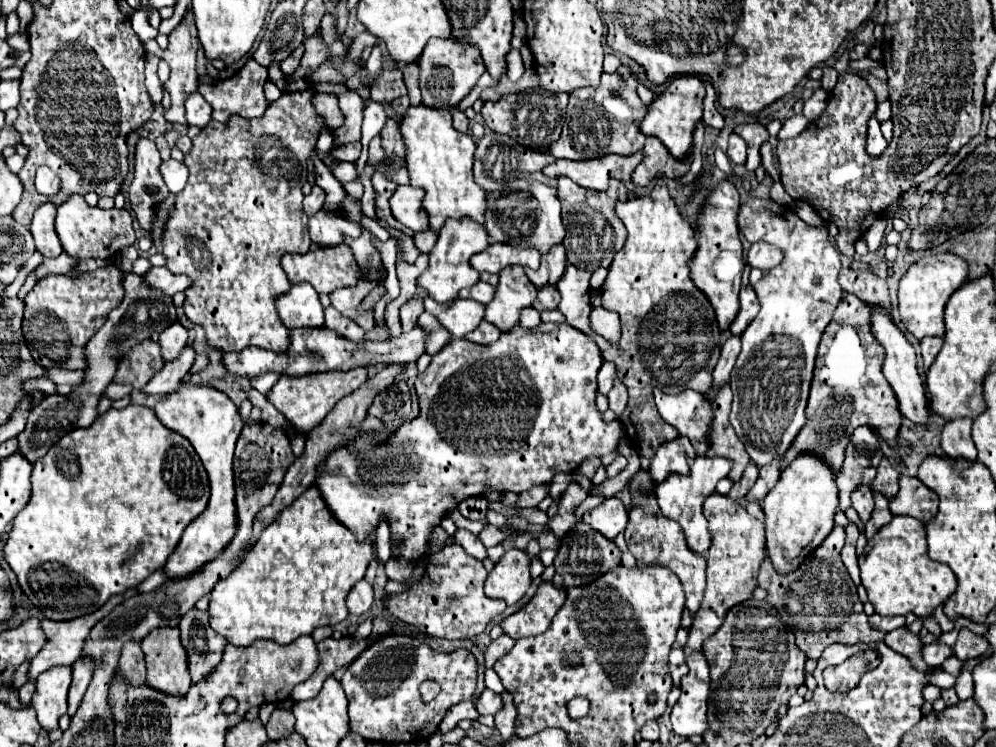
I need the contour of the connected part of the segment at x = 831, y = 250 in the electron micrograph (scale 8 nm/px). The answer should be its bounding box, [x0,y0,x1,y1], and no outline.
[729,198,843,468]

